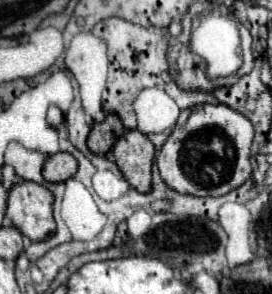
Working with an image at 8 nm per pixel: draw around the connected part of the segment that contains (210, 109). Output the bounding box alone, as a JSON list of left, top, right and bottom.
[158,104,252,196]

